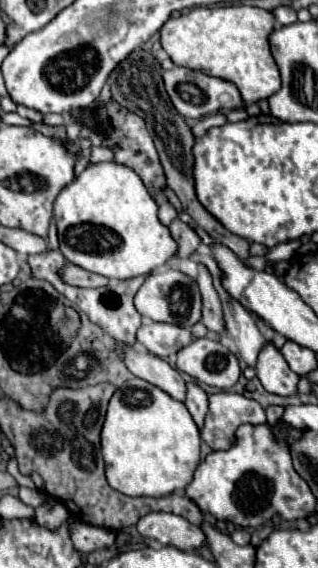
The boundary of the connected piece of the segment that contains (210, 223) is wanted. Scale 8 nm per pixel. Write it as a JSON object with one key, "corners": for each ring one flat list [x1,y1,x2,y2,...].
{"corners":[[137,48,123,64,119,64,119,68,109,76,109,86,111,86,111,96,127,110,139,114,145,124,149,134,155,140,161,164,165,168,165,176,167,176,167,186,177,194,183,210,219,244,227,244,227,248,231,248,241,260,249,258,249,242,231,234,227,228,223,228,223,224,219,224,219,220,215,220,215,216,211,216,197,200,195,196,195,186,193,186,193,156,191,156,191,144,193,144,193,134,189,124,185,122,183,116,179,116,179,112,175,112,165,88,163,88,163,80,161,80,161,66,159,62,153,58,151,52,145,52,141,48]]}

